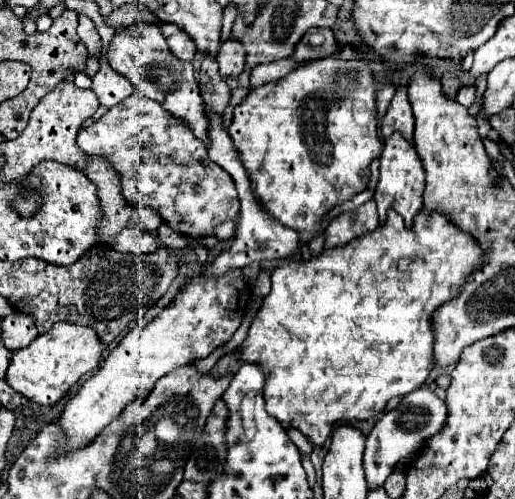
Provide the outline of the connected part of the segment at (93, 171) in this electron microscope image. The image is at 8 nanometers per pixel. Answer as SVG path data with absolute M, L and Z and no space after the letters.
M90 156L90 160L92 162L86 170L86 176L94 184L98 184L100 204L104 210L98 240L106 242L110 236L118 234L126 226L126 222L132 214L132 206L122 196L118 172L102 156Z

